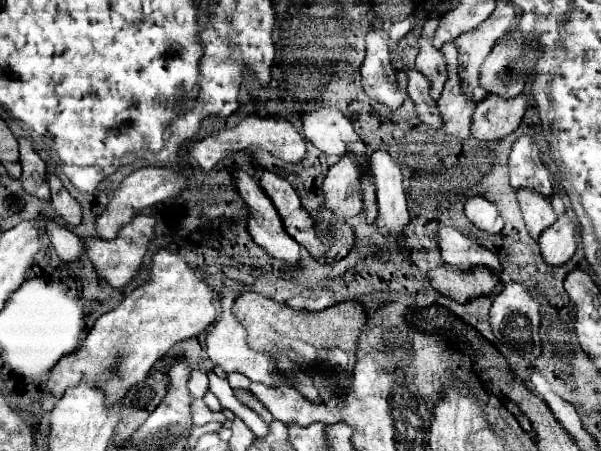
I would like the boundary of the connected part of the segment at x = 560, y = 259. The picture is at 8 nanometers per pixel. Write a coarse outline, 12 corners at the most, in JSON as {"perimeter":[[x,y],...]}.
{"perimeter":[[556,219],[540,239],[546,265],[562,267],[576,251],[576,225]]}

